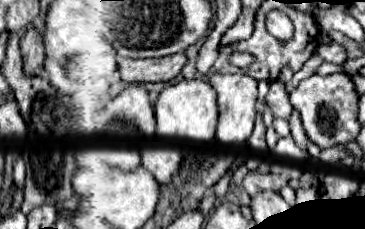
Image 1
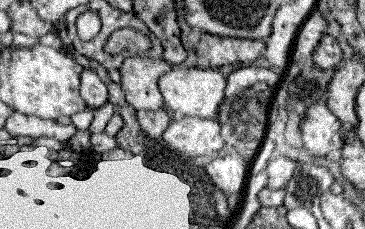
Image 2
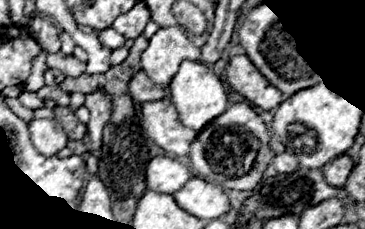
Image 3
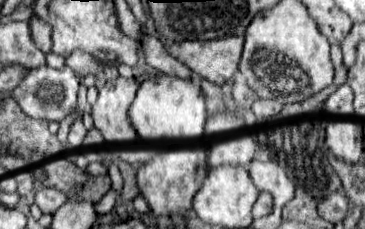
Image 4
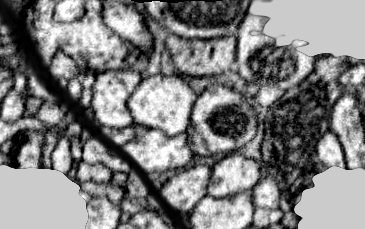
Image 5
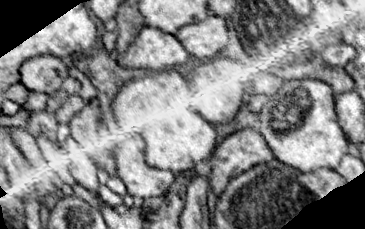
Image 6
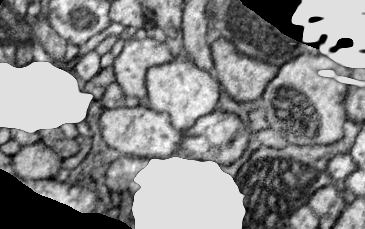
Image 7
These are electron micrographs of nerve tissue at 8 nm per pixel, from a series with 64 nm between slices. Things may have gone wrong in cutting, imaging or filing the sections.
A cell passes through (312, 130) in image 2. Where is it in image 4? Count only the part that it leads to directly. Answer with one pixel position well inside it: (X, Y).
(346, 140)

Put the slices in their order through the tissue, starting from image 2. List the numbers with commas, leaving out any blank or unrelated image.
2, 3, 1, 5, 6, 7, 4

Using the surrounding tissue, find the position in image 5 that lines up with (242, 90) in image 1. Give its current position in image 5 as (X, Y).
(107, 85)

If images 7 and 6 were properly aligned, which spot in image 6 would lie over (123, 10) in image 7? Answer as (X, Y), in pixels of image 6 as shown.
(124, 227)

